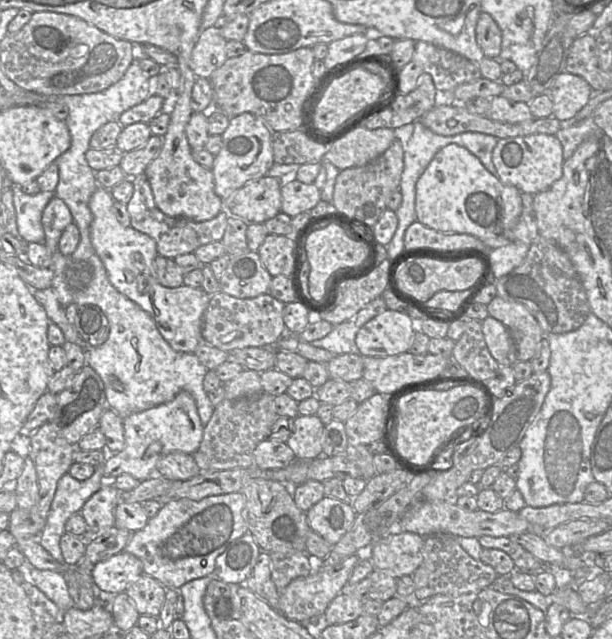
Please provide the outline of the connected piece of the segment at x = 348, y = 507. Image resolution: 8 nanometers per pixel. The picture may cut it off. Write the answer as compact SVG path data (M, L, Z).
M326 496L306 511L311 530L332 546L350 530L356 516L352 504Z

